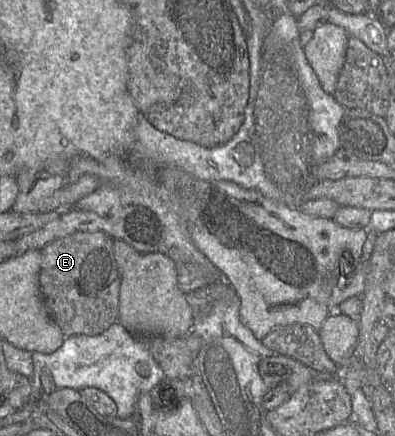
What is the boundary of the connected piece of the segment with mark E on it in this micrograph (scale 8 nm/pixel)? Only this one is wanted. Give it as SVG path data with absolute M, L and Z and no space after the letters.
M78 232L47 245L41 255L42 302L65 337L97 336L119 321L121 277L112 238L101 232Z

